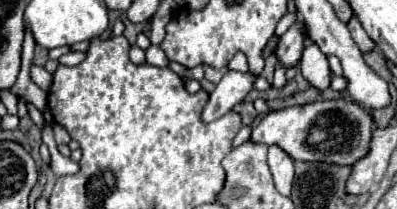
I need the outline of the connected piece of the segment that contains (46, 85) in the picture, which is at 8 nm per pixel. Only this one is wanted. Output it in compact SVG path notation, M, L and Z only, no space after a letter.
M32 66L30 76L32 76L32 80L34 80L34 82L44 90L44 92L48 92L48 90L50 90L52 74L50 74L46 68L42 68L42 66Z

